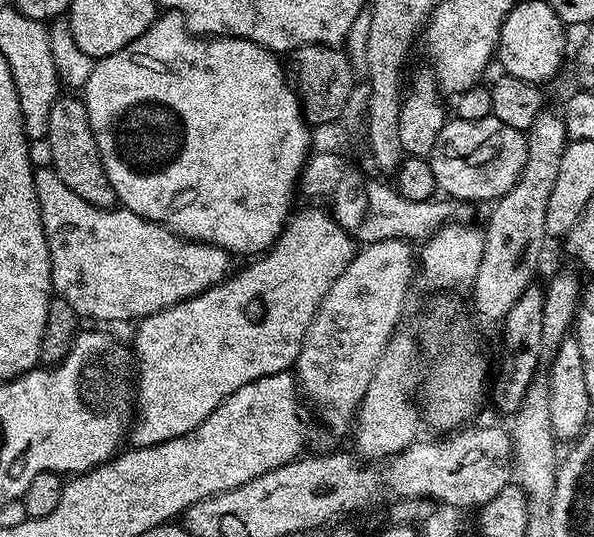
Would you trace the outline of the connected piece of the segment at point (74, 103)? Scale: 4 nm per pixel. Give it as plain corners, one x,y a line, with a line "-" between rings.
61,95
53,103
53,111
49,111
49,127
45,145
51,148
50,168
69,187
69,191
81,195
85,203
93,203
102,209
112,208
117,198
113,187
107,181
105,167
101,163
101,155
97,151
95,132
89,127
89,115
82,100
75,95

